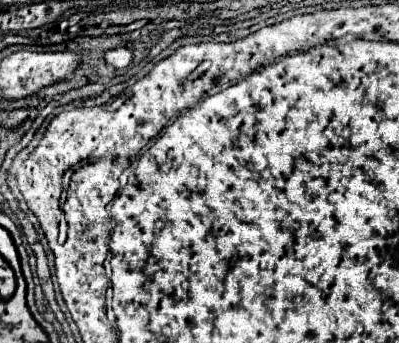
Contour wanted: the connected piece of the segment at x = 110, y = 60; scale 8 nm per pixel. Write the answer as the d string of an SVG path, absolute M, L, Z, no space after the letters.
M119 46L119 48L111 48L105 52L105 60L107 64L115 66L117 70L127 68L133 62L133 50L127 46Z

